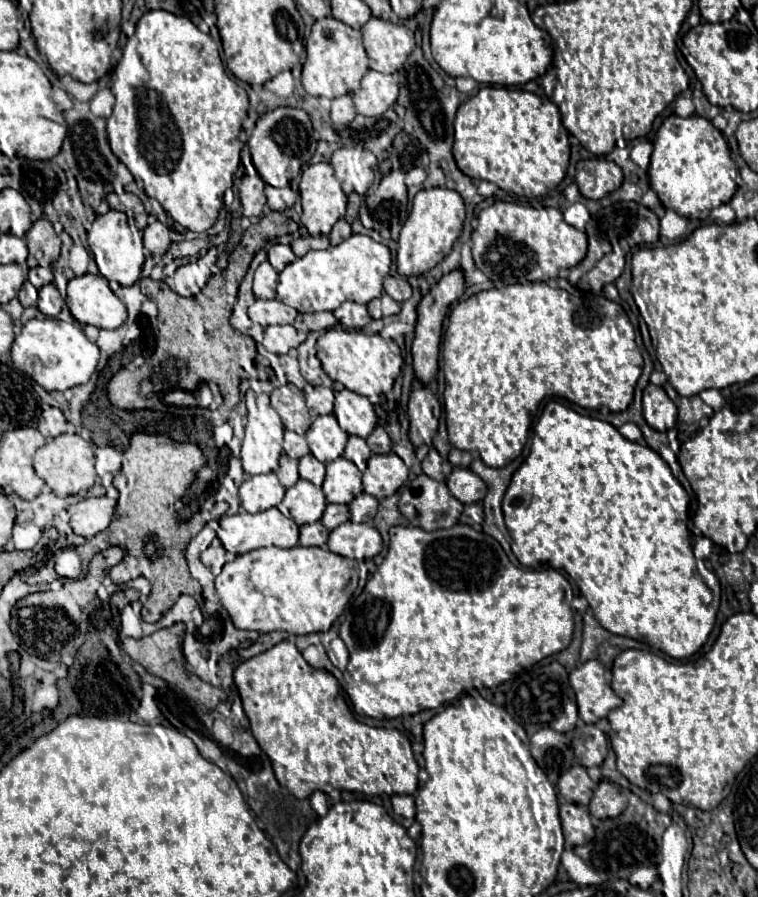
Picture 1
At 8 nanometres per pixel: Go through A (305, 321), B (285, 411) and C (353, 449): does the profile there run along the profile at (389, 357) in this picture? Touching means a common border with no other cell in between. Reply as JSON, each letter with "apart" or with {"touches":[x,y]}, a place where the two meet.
{"A":{"touches":[330,328]},"B":"apart","C":"apart"}

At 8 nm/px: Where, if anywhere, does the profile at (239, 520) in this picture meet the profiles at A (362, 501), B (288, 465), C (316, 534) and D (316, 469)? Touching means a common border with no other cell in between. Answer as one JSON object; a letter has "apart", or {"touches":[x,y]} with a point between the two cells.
{"A":"apart","B":"apart","C":{"touches":[298,534]},"D":"apart"}

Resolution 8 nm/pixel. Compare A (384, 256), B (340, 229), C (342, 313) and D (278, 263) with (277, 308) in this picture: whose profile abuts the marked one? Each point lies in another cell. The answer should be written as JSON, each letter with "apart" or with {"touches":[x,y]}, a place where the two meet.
{"A":{"touches":[287,304]},"B":"apart","C":"apart","D":"apart"}

